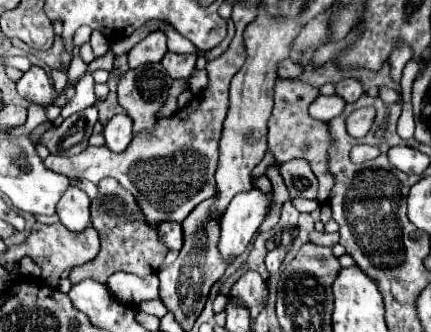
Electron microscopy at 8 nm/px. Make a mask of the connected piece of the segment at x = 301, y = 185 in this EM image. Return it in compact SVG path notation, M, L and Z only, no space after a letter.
M289 160L281 164L283 182L291 194L291 198L315 198L317 196L317 178L305 160Z

